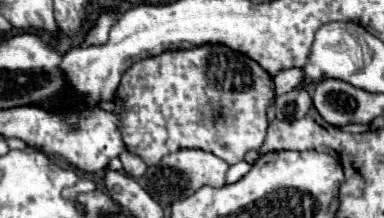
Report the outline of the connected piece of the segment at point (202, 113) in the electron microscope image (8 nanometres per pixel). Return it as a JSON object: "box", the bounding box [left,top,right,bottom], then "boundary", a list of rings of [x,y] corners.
{"box":[114,44,274,166],"boundary":[[[202,44],[190,50],[172,50],[132,64],[118,86],[114,104],[126,148],[138,154],[148,166],[158,164],[168,152],[198,148],[216,154],[228,164],[244,160],[248,150],[258,150],[266,138],[266,106],[274,98],[270,74],[246,54],[222,44]]]}

